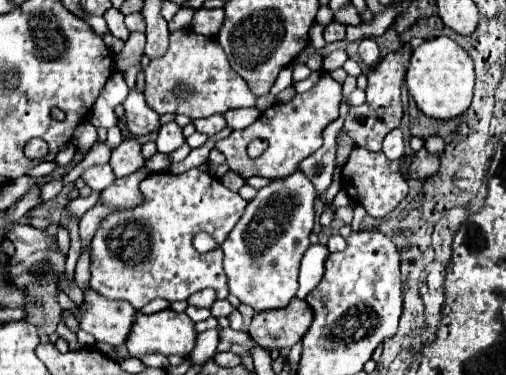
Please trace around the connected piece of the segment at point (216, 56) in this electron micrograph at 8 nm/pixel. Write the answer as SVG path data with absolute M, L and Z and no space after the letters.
M180 29L170 35L170 47L164 57L150 61L144 69L146 75L146 103L154 105L158 115L188 115L190 119L226 113L238 107L254 107L256 95L248 89L246 81L228 65L220 43L214 37L198 35L190 29Z

